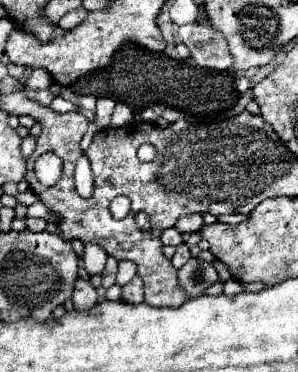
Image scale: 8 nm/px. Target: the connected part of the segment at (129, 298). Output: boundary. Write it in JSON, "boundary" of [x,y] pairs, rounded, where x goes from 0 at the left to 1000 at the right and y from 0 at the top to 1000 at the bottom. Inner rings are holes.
{"boundary":[[[450,742],[423,769],[409,769],[409,812],[430,817],[470,817],[483,796],[470,796],[470,742]]]}

